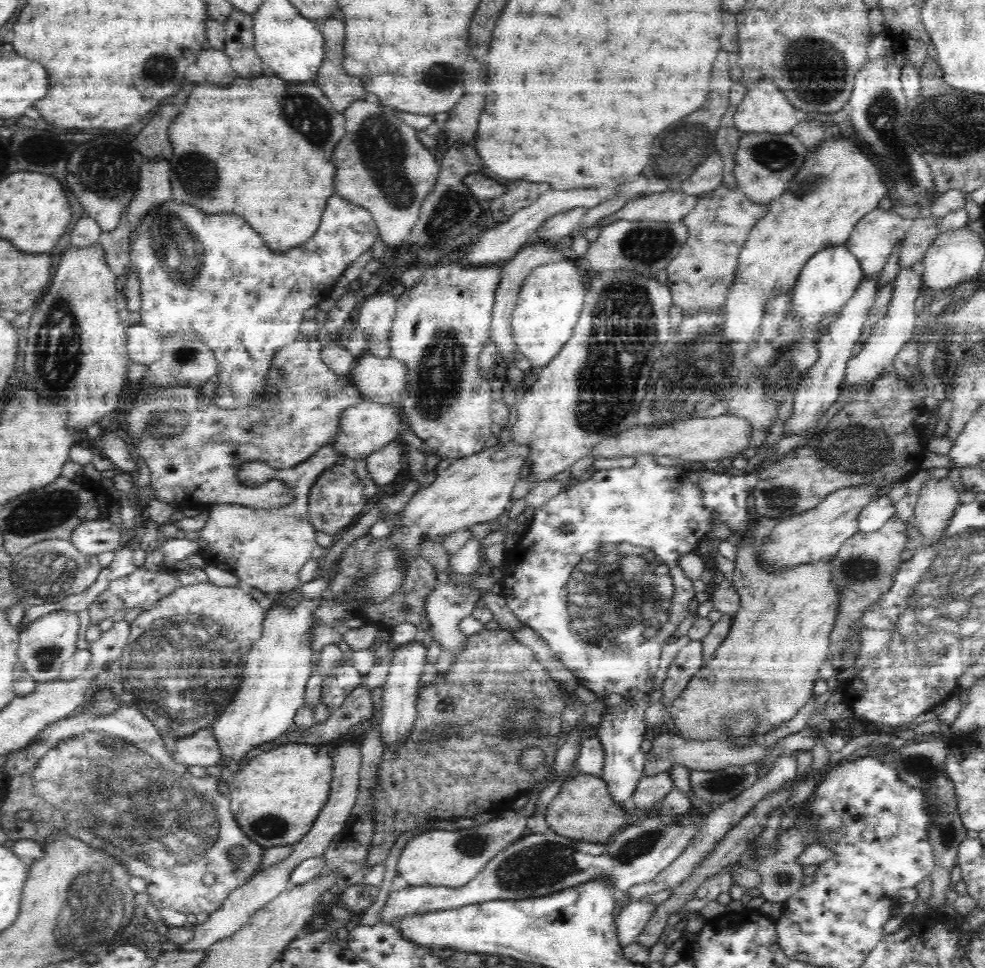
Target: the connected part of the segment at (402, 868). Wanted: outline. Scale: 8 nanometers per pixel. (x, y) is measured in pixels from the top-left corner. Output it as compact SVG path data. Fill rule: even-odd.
M534 798L521 809L506 808L495 820L457 830L432 829L411 838L402 850L397 874L409 885L446 886L456 888L470 882L495 856L520 839L526 820L537 811Z

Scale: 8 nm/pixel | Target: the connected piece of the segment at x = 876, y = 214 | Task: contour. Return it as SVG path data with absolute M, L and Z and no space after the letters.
M883 209L872 210L861 221L858 221L858 226L854 227L852 234L844 242L844 245L850 249L850 253L856 256L861 263L864 280L870 280L874 276L880 276L894 249L900 246L900 242L905 239L905 234L908 230L902 226L902 222L904 221L905 219L897 213L891 210L886 212Z

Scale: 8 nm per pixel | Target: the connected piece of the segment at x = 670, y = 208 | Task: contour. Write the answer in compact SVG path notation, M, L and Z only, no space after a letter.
M669 186L664 192L658 192L635 198L629 201L621 210L614 211L613 215L603 218L593 225L609 225L617 220L652 220L652 221L682 221L696 206L697 196L685 194L680 187L672 189Z

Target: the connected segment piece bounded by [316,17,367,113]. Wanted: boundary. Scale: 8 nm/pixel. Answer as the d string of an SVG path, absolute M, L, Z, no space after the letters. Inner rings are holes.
M330 17L320 22L323 34L323 61L319 66L316 83L330 99L334 109L343 113L356 99L365 99L367 90L358 78L350 76L343 65L342 34L344 26L340 19Z

